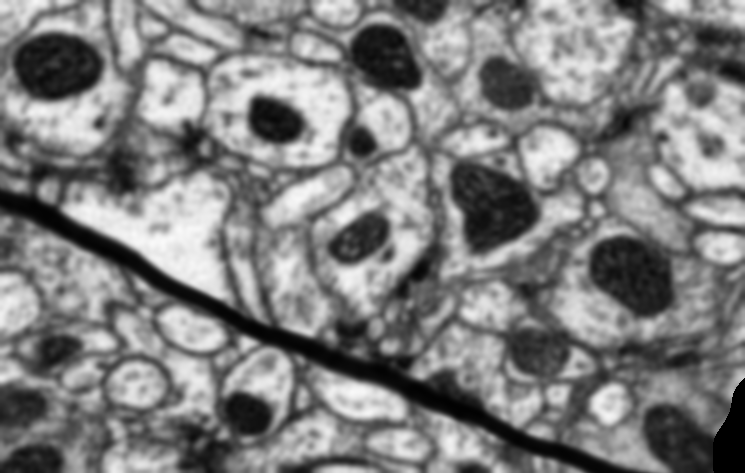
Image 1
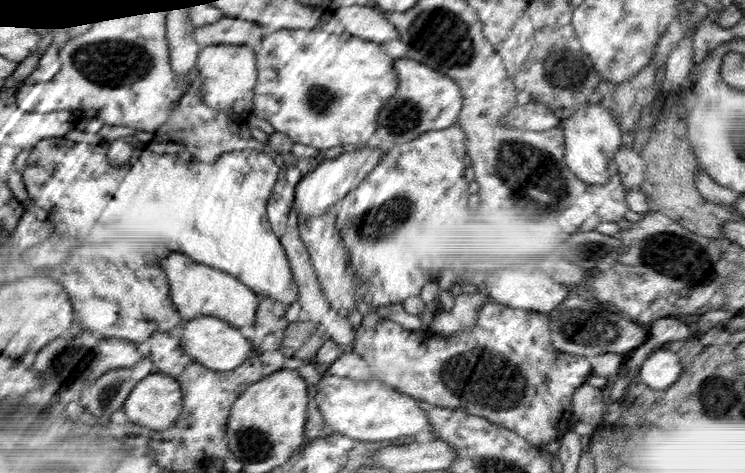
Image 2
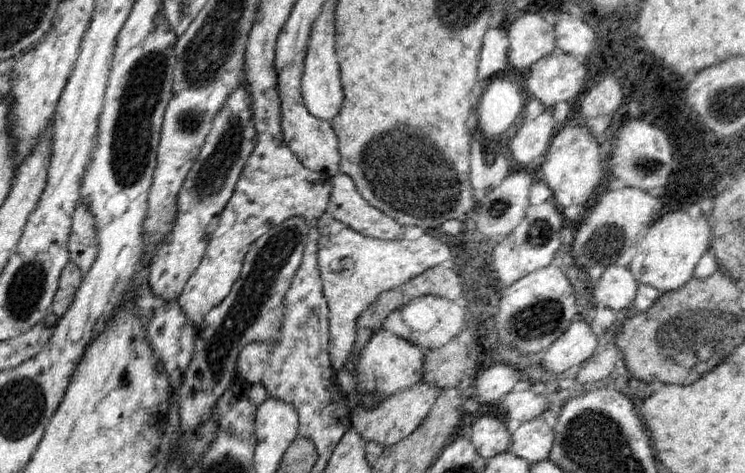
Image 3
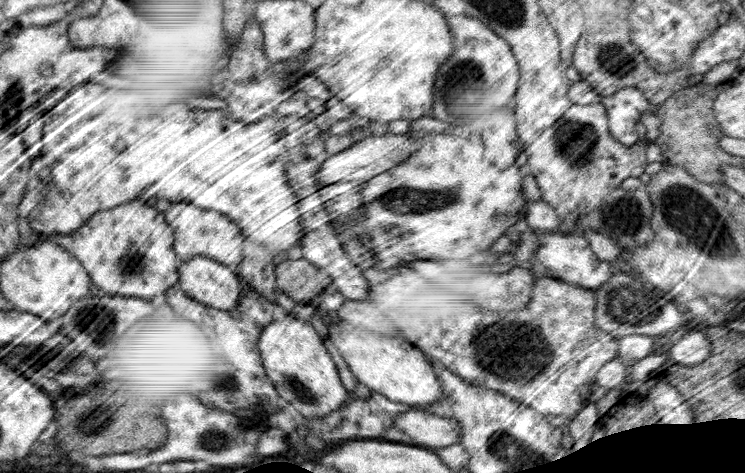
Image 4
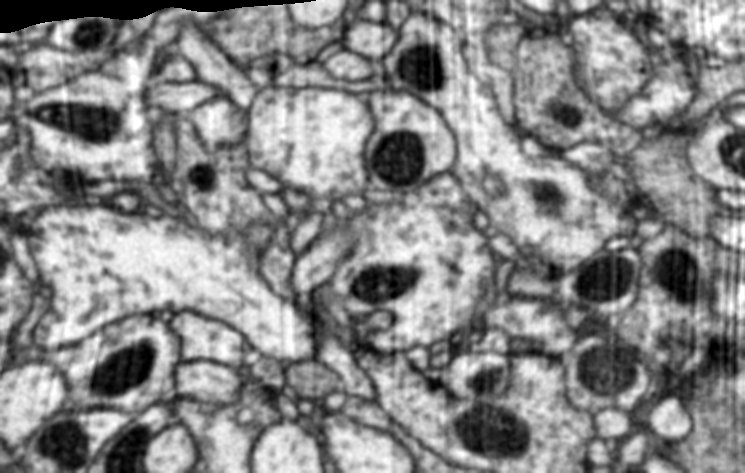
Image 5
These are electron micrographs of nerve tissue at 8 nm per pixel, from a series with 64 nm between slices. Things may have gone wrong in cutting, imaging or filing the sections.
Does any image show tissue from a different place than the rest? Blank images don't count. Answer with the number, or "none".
3

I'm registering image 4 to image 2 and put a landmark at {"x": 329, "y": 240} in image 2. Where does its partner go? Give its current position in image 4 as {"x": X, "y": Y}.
{"x": 353, "y": 198}

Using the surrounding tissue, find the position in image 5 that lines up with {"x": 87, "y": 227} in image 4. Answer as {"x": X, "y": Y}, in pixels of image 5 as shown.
{"x": 87, "y": 338}

